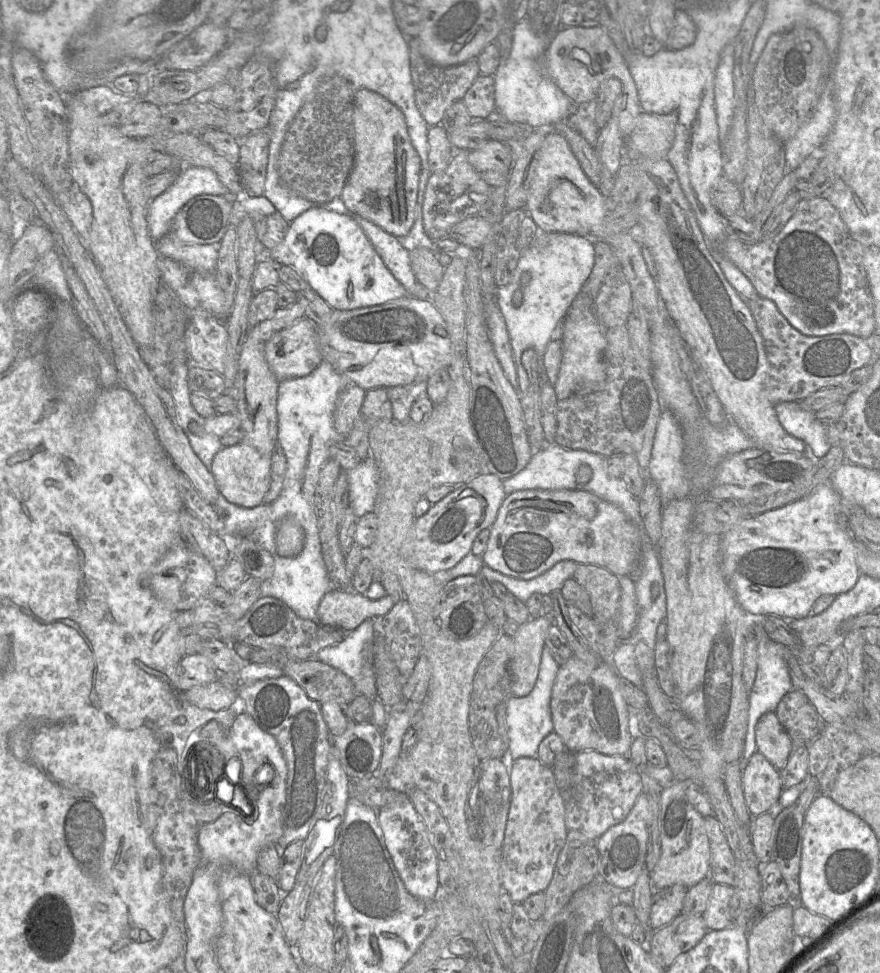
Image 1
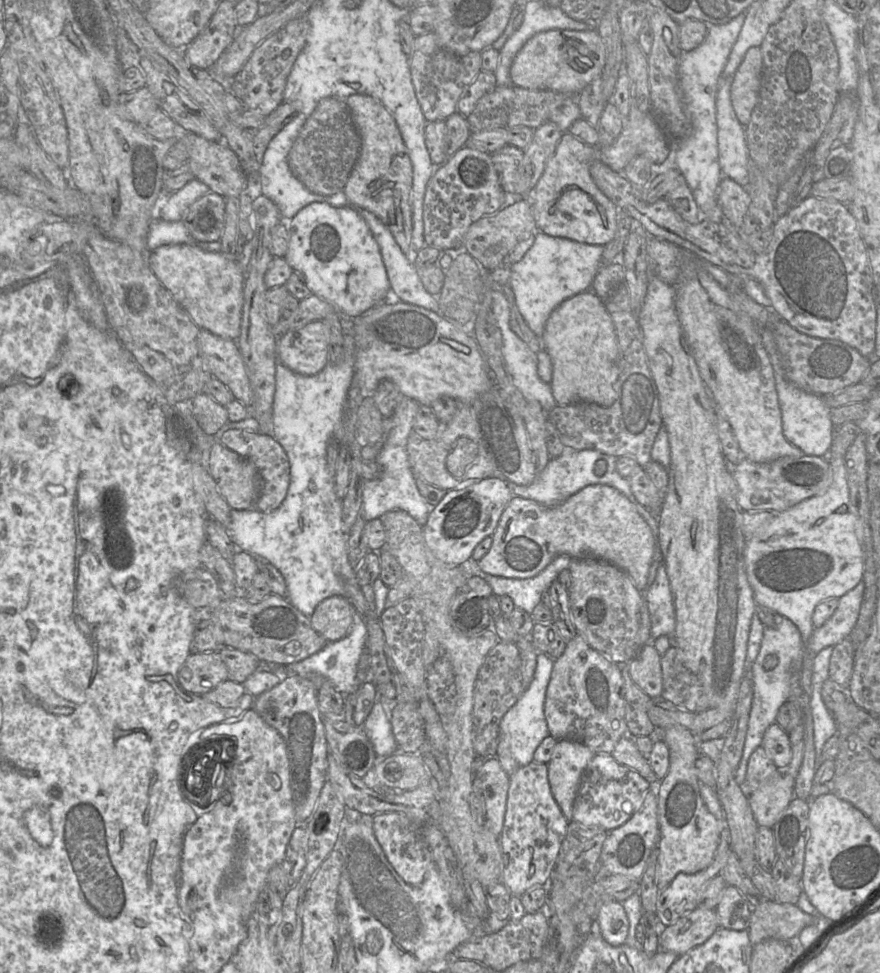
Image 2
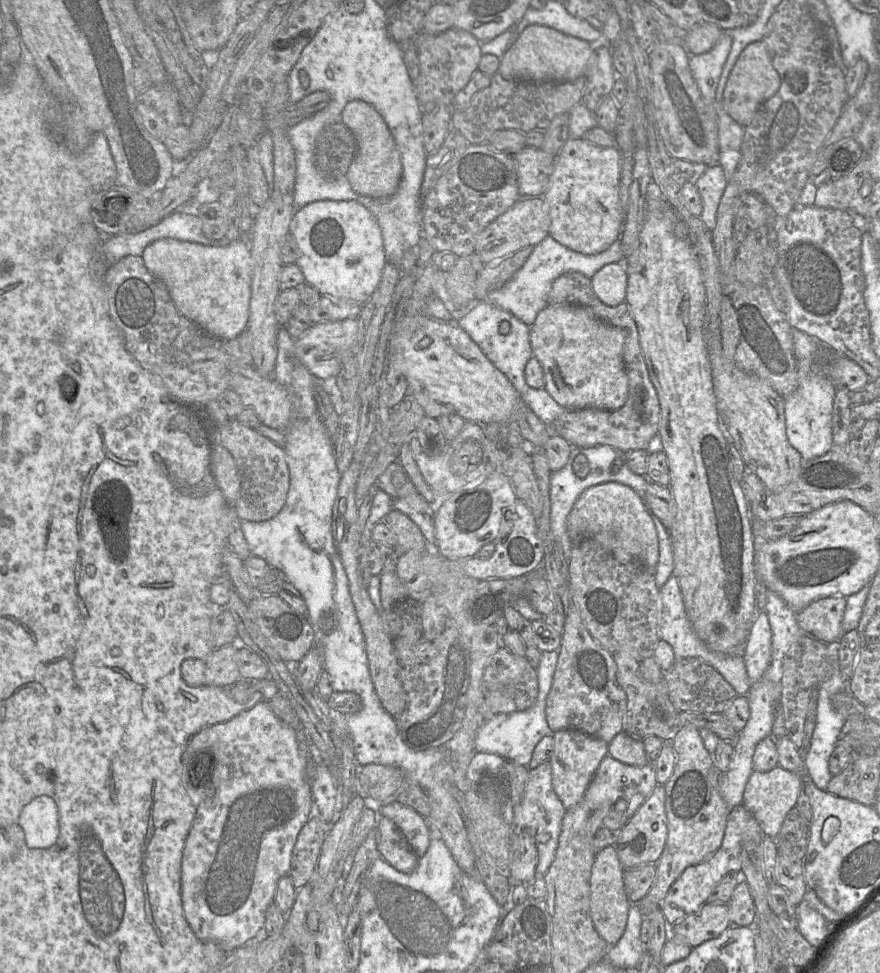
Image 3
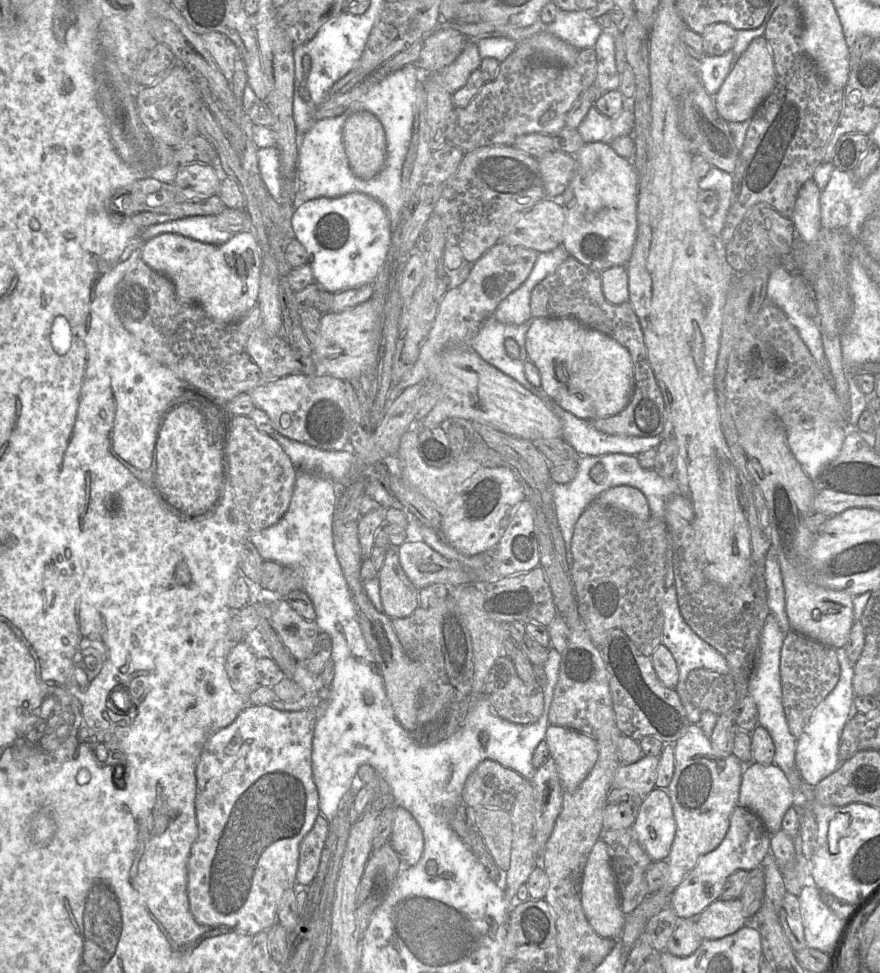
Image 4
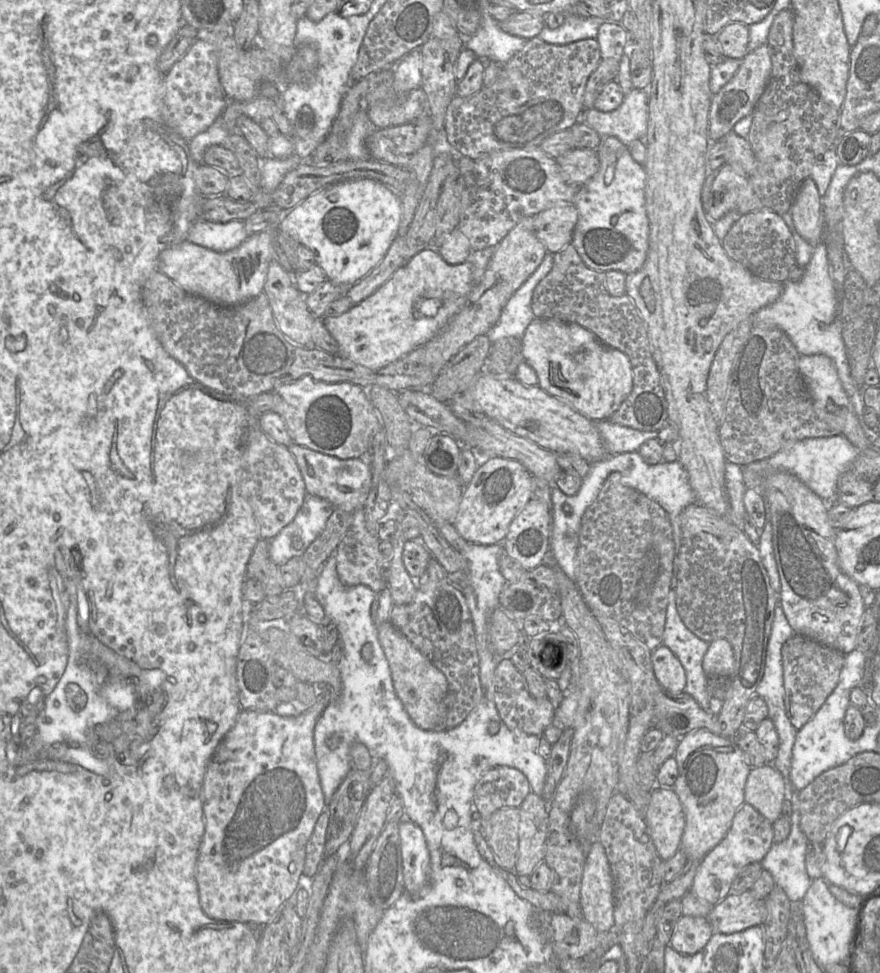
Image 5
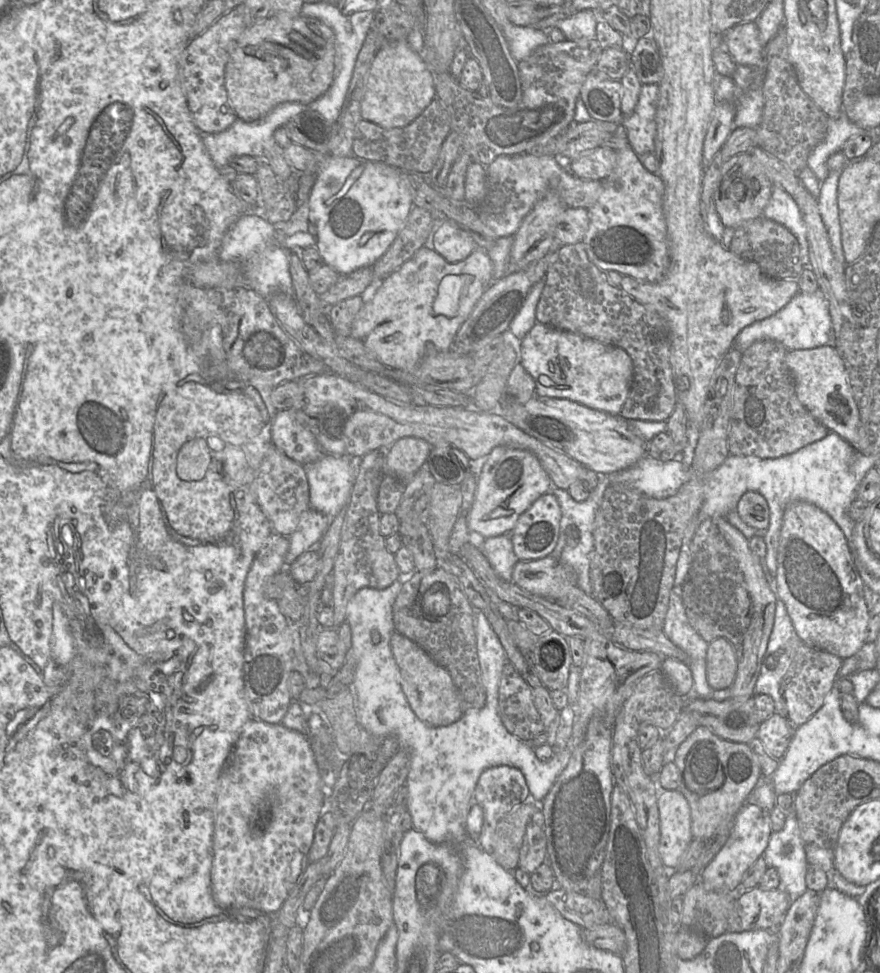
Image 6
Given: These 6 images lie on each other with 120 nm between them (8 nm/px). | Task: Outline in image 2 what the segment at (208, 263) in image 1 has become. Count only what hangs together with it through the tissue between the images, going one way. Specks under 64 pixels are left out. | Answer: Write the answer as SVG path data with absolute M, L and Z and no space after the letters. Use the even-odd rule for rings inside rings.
M154 219L148 230L146 246L152 251L164 245L192 245L208 252L220 252L221 242L201 242L196 240L188 231L185 223L180 221L165 221Z

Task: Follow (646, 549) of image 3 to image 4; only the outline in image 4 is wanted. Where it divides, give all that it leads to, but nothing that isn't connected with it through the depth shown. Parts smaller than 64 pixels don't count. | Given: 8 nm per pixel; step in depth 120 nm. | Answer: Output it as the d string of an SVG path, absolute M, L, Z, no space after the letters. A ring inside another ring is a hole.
M628 485L612 487L602 492L595 502L622 509L641 520L646 520L651 516L644 494Z

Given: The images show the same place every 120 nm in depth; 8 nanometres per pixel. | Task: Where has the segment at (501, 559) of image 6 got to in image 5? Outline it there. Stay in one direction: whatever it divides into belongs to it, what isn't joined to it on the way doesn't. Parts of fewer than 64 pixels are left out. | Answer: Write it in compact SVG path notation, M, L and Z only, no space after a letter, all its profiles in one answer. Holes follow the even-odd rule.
M468 543L460 553L466 560L468 587L476 594L478 607L495 610L507 583L499 570L499 559L505 553L503 545Z

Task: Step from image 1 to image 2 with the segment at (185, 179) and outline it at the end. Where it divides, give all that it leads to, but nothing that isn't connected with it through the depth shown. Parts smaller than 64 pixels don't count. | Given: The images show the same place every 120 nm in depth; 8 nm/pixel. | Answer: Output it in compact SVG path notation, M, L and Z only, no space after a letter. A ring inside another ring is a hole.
M195 178L181 189L171 193L163 208L158 207L155 219L171 222L180 221L197 199L210 192L210 188L206 184Z

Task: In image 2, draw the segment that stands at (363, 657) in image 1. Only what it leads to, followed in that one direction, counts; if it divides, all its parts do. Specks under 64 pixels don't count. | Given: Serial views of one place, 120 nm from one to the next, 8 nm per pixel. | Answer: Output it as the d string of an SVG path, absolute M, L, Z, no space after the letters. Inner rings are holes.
M356 612L350 632L340 640L328 642L323 649L308 658L286 665L291 674L315 674L329 681L334 688L344 694L354 693L360 686L357 679L357 669L360 656L366 645L367 628L364 619Z

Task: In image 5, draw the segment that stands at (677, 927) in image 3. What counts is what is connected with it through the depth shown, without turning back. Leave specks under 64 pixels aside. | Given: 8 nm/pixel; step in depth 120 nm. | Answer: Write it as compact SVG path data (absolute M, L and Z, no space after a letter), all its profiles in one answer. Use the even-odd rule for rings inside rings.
M750 890L728 894L707 916L716 932L733 934L762 925L766 916L764 900L755 898Z

